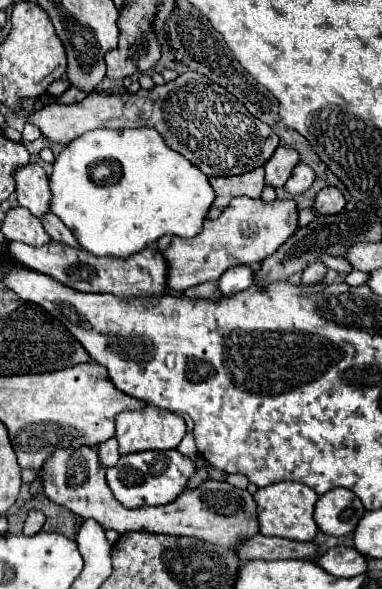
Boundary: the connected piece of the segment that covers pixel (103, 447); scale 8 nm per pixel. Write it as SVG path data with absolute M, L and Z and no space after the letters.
M114 436L110 440L106 440L104 444L100 444L98 452L100 452L100 460L102 460L102 464L106 468L112 466L112 464L116 464L118 458L120 458L120 454L118 454L118 442L116 442Z

